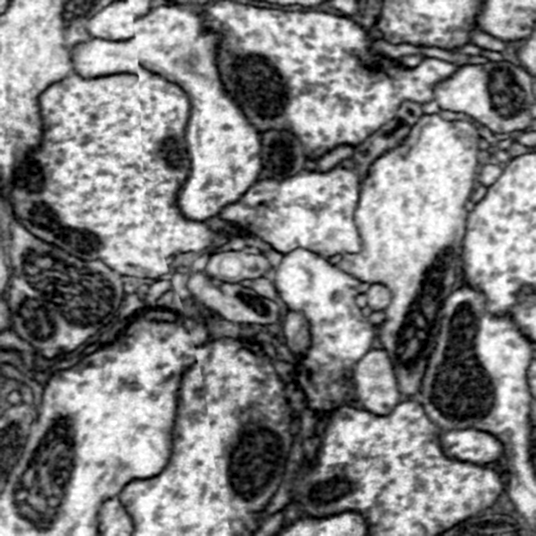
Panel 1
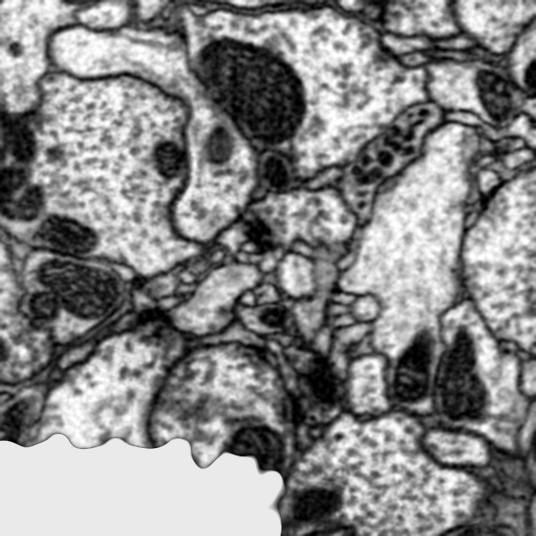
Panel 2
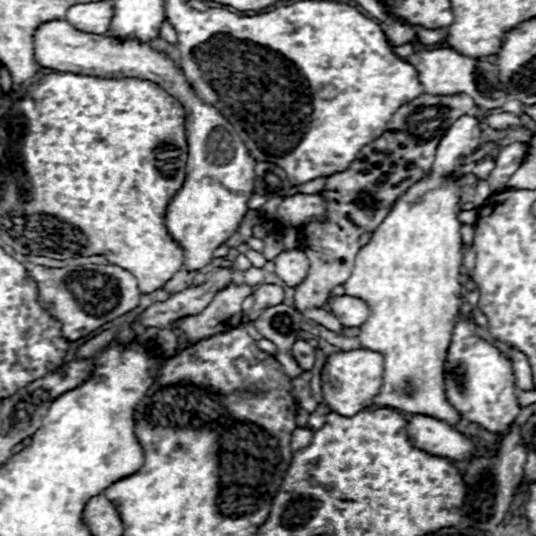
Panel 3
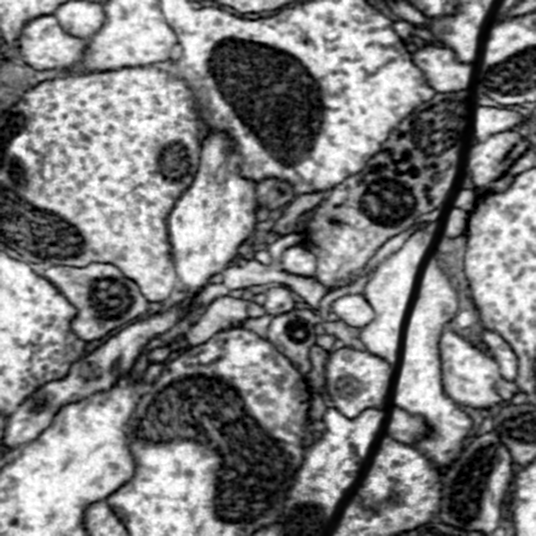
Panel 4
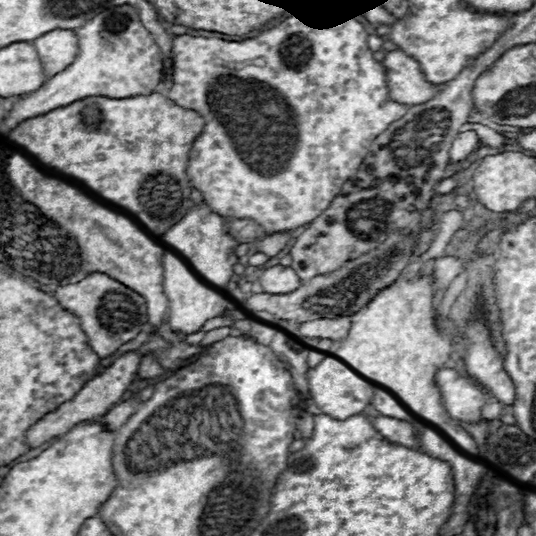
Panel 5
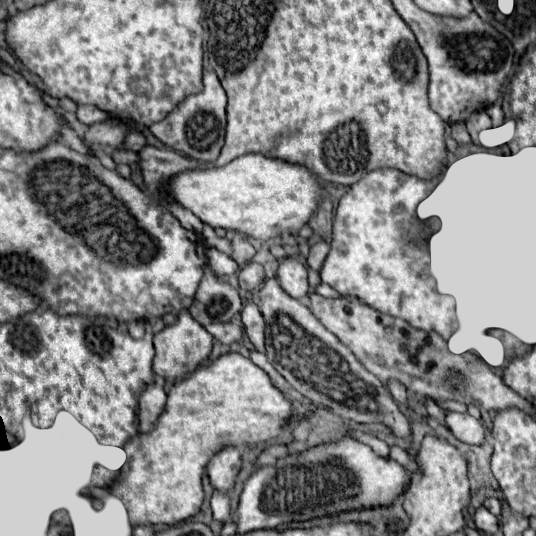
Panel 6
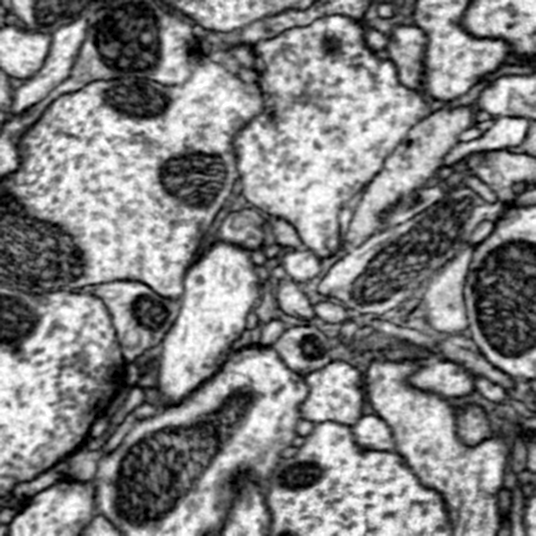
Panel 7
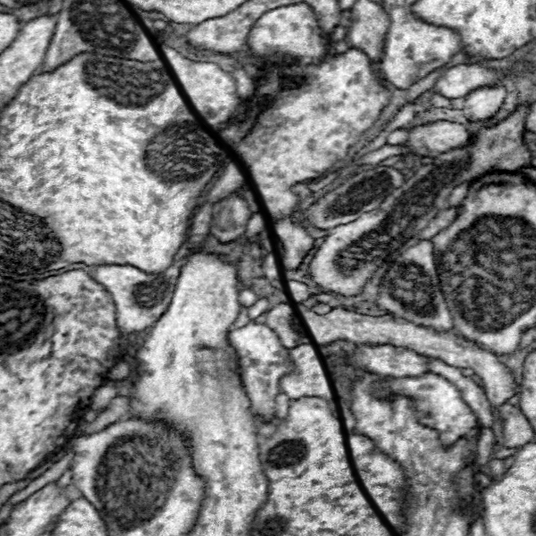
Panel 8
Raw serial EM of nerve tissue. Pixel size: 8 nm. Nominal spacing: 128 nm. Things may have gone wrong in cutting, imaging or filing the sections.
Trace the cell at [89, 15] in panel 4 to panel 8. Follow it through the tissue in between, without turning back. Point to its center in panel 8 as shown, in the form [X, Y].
[15, 68]

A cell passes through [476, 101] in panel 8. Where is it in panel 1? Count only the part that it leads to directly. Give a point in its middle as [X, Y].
[411, 212]

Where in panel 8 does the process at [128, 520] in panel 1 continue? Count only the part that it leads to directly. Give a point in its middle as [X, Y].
[80, 530]

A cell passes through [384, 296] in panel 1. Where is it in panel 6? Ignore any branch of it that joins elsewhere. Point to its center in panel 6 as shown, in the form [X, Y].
[251, 317]

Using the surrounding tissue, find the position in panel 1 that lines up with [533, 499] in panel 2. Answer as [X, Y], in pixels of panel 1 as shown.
[531, 492]

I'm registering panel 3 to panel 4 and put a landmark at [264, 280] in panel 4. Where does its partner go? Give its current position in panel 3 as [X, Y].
[256, 277]

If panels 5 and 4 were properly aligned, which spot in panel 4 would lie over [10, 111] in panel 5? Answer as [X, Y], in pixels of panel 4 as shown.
[25, 76]

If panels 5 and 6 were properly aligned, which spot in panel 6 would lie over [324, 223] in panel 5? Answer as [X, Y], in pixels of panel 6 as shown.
[356, 311]

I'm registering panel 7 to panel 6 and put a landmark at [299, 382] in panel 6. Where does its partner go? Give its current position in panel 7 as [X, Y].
[408, 290]

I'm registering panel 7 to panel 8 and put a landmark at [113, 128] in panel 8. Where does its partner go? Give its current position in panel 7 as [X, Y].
[129, 145]

